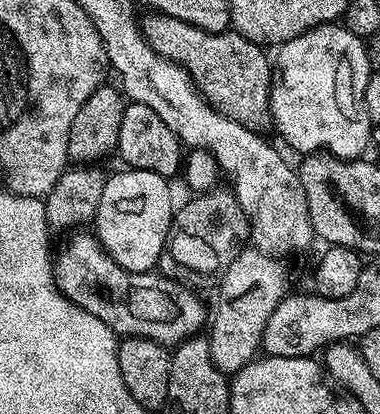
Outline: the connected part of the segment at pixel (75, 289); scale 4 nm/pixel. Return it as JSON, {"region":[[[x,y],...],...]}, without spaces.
{"region":[[[95,236],[76,238],[62,253],[55,258],[54,272],[56,286],[78,307],[90,311],[90,315],[98,315],[106,327],[113,329],[121,338],[145,337],[151,341],[157,341],[165,347],[175,347],[181,341],[197,336],[206,325],[206,309],[200,302],[200,297],[192,289],[187,289],[180,281],[171,281],[163,277],[160,271],[147,273],[135,273],[126,271],[117,261],[100,246]]]}

